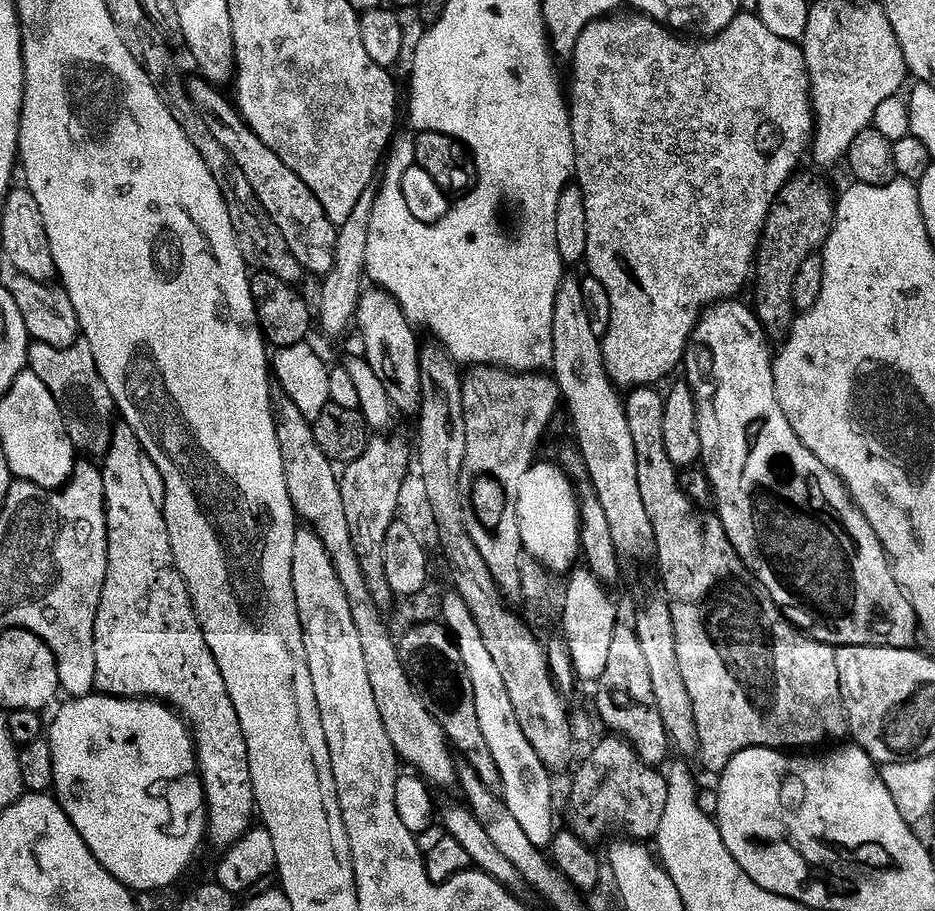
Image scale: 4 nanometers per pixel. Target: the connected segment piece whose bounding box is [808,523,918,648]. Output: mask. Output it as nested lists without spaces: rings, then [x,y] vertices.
[[[865,523],[861,527],[861,535],[858,538],[858,540],[856,540],[854,542],[854,546],[855,546],[856,559],[857,559],[857,563],[859,566],[859,569],[857,569],[858,574],[859,574],[859,580],[856,580],[855,582],[853,582],[852,585],[850,585],[850,592],[853,592],[852,610],[850,612],[850,615],[847,616],[847,614],[846,614],[844,617],[841,617],[839,620],[834,620],[834,621],[828,622],[828,623],[832,623],[832,624],[826,624],[824,622],[827,622],[827,621],[824,621],[824,620],[813,623],[816,625],[814,625],[812,628],[809,627],[809,630],[808,630],[809,635],[812,636],[813,638],[815,638],[816,641],[822,641],[824,636],[836,636],[836,640],[834,640],[831,643],[831,646],[835,647],[835,648],[840,647],[842,645],[890,645],[892,648],[914,648],[914,647],[917,647],[918,641],[916,641],[916,632],[917,632],[917,636],[918,636],[918,621],[916,619],[916,611],[913,608],[913,604],[911,602],[909,602],[908,596],[905,595],[903,589],[900,587],[900,584],[897,583],[895,578],[893,578],[891,563],[888,559],[888,556],[885,554],[884,547],[881,546],[881,540],[878,538],[877,532],[874,530],[874,528],[872,526]]]

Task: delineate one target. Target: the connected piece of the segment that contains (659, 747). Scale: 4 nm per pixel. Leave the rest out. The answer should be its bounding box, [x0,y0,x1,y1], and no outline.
[594,658,670,765]

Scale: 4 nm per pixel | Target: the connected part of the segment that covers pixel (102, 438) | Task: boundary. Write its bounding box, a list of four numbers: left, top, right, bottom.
[27,339,114,454]

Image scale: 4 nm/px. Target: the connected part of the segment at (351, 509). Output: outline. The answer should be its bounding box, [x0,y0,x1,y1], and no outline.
[340,439,410,550]

